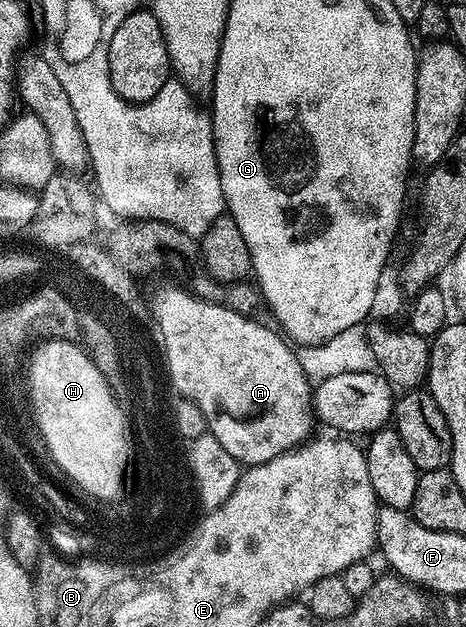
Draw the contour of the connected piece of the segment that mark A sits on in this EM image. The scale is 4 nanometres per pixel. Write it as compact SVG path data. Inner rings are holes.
M176 283L162 286L153 295L152 317L156 320L157 327L160 328L160 341L164 344L164 357L168 360L168 377L172 380L173 387L180 392L179 396L181 398L193 401L197 408L202 411L202 415L208 424L208 432L214 435L214 439L218 439L218 443L222 443L222 447L226 447L226 451L230 451L230 455L235 461L240 462L241 466L261 465L278 455L287 453L290 449L303 446L307 442L304 440L307 439L312 425L314 426L314 414L312 411L314 389L307 375L303 373L302 367L299 366L296 358L297 350L275 328L272 328L273 330L267 329L266 326L259 325L256 319L252 317L243 317L242 314L230 311L226 307L204 301Z

